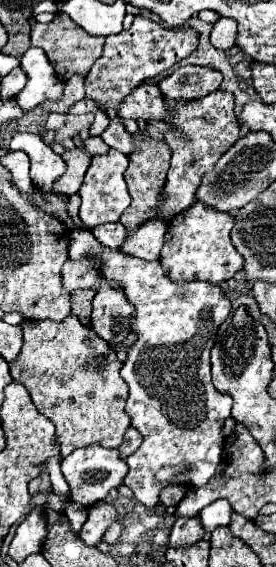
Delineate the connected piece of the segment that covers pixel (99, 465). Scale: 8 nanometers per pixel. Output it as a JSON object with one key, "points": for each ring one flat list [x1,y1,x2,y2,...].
{"points":[[88,446,78,448,70,456,62,458,62,474,70,484,70,498,84,508,94,506,96,502,104,500,112,488,118,488,128,472,128,466,118,450,108,450,102,446]]}

